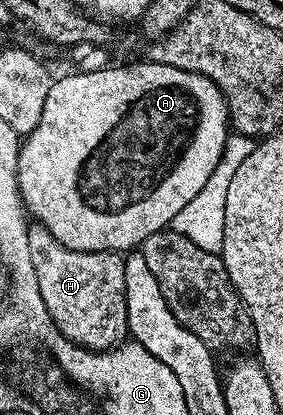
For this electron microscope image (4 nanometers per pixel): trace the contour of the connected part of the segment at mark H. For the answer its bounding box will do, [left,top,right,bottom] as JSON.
[29,230,127,352]

